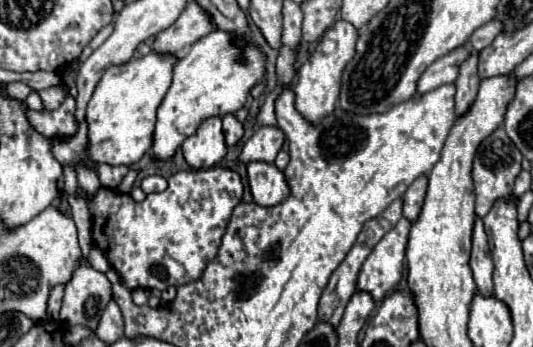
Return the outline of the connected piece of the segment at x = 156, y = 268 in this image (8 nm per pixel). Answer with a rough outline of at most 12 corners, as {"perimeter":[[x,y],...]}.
{"perimeter":[[227,168],[173,174],[141,204],[79,188],[125,288],[203,276],[243,196]]}

